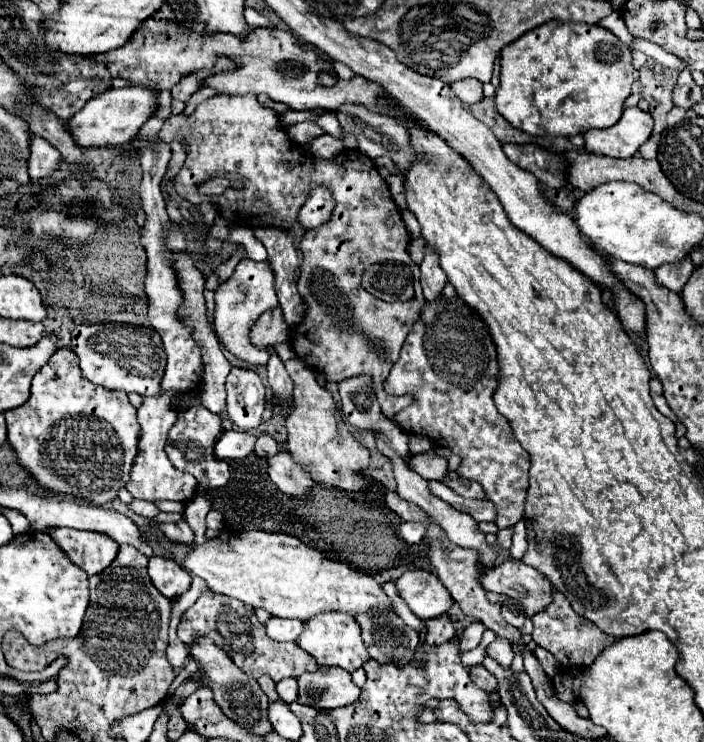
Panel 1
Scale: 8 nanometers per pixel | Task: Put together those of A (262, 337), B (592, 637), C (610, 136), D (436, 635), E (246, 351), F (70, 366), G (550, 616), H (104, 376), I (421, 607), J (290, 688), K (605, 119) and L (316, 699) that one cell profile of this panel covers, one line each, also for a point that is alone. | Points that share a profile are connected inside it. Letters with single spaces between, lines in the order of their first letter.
A
B G
C
D
E
F
H
I
J
K
L

